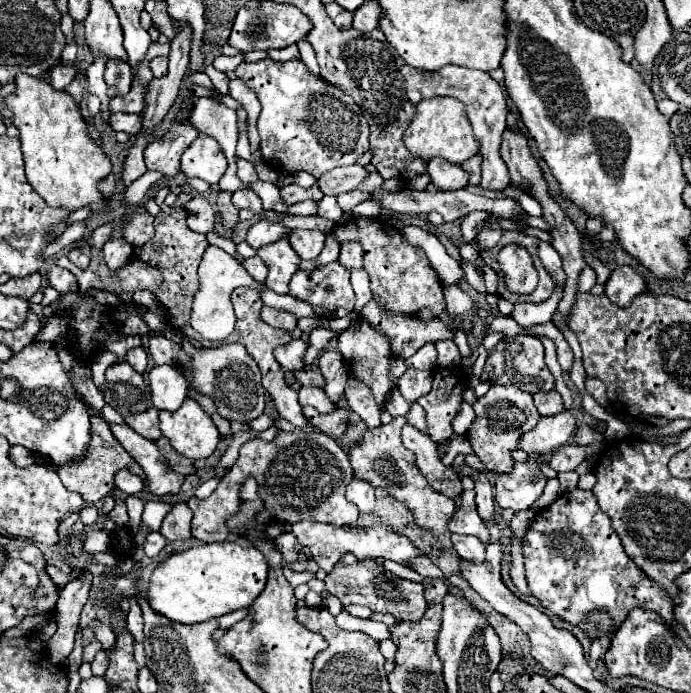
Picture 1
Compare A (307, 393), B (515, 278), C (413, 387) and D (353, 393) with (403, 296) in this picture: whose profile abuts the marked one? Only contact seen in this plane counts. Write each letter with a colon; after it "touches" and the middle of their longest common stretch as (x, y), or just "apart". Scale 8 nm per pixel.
A: apart
B: apart
C: apart
D: apart

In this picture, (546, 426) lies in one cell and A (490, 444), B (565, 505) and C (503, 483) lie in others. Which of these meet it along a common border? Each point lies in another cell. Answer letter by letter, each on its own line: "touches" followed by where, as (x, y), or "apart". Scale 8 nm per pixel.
A: touches (527, 431)
B: apart
C: touches (538, 455)

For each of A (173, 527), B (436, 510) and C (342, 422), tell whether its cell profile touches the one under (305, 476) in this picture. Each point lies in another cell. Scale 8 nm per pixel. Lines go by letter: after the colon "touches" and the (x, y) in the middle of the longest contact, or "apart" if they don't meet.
A: touches (191, 520)
B: touches (351, 465)
C: touches (325, 433)

